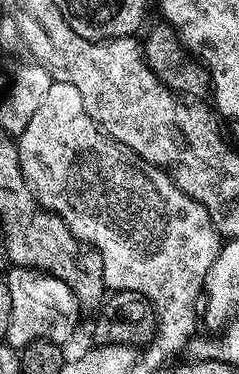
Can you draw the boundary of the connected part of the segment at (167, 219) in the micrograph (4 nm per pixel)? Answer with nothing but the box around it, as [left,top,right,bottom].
[16,81,223,345]

